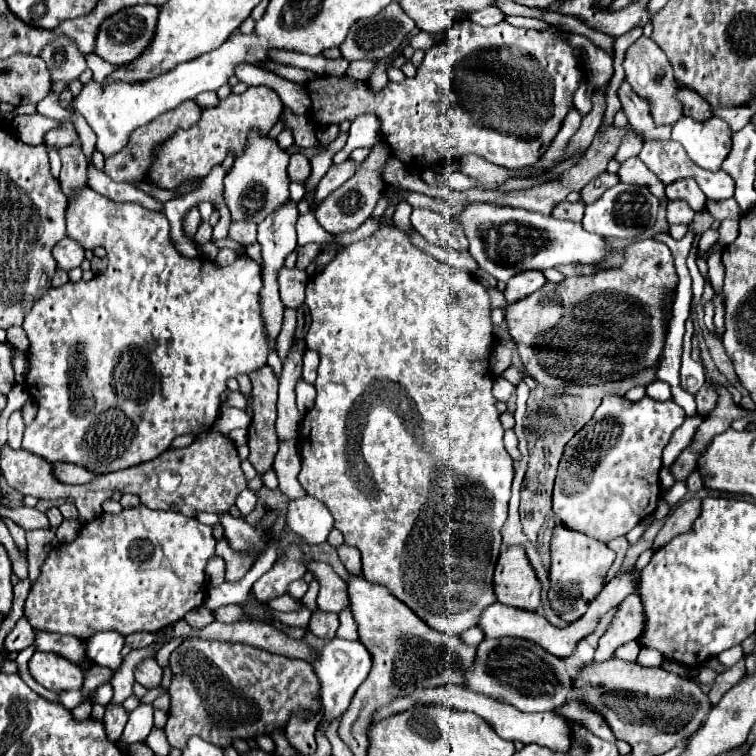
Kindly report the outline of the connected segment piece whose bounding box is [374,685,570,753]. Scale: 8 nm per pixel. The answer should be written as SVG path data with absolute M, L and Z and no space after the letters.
M442 685L442 687L436 687L436 689L420 689L420 693L412 693L412 697L400 697L396 699L392 705L380 709L374 717L374 721L378 719L384 719L392 713L398 713L398 711L404 711L404 709L410 709L414 703L444 703L452 709L466 709L466 711L472 711L480 717L484 717L486 721L490 721L496 729L496 733L502 737L502 739L508 739L508 741L522 741L524 745L528 743L536 743L536 745L542 745L542 747L548 747L552 751L560 751L560 753L566 753L570 749L570 729L568 729L568 723L566 719L562 719L560 715L556 713L520 713L516 707L512 705L504 705L492 697L484 697L484 695L476 695L468 689L462 689L460 685Z

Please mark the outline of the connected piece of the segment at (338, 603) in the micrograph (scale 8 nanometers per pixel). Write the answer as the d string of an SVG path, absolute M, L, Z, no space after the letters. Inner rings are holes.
M328 583L320 587L317 599L318 611L332 611L340 613L344 607L348 607L348 593L342 583Z

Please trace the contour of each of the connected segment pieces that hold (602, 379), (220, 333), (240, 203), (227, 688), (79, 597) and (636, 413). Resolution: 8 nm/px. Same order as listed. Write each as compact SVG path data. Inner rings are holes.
M644 239L644 241L634 241L632 245L628 245L624 249L624 265L622 267L616 267L616 269L598 269L596 273L592 275L576 275L576 277L566 277L564 281L560 283L552 283L552 281L546 281L546 285L542 289L538 289L536 293L512 303L508 309L506 309L506 323L508 323L508 329L510 329L510 335L512 339L518 343L518 353L520 353L520 359L528 371L528 375L532 379L536 379L540 385L544 387L550 387L550 389L560 389L564 385L600 385L600 383L610 383L610 381L622 381L624 377L630 377L638 371L646 371L646 369L652 369L664 349L664 341L666 341L666 329L668 329L668 321L670 321L670 307L672 307L672 295L676 291L676 285L678 285L678 275L676 275L676 267L674 267L674 257L672 257L672 251L666 243L658 243L654 239ZM542 341L608 341L608 349L606 355L600 355L600 349L598 353L592 353L590 349L580 349L578 353L570 353L570 351L562 351L562 349L554 349L554 347L544 347Z
M88 185L78 189L70 197L70 203L66 209L66 233L70 239L76 239L84 249L104 247L108 253L108 269L104 273L92 277L90 281L66 283L60 289L56 289L56 287L48 289L48 293L44 297L40 297L24 317L22 329L26 331L28 341L30 341L30 349L28 349L30 371L28 371L26 381L34 383L30 395L34 399L38 399L38 415L30 423L30 427L26 427L22 447L52 463L53 461L78 463L88 469L94 469L96 473L110 473L110 471L126 469L126 467L132 467L132 465L138 465L138 463L158 457L162 451L166 451L170 447L172 439L178 435L186 435L186 433L200 435L200 433L212 429L212 425L218 417L220 395L228 389L226 387L228 379L238 377L242 373L250 375L256 369L262 369L268 359L266 325L264 325L262 307L260 307L262 277L260 277L258 263L252 261L244 249L236 251L238 259L226 267L218 267L214 261L208 261L204 257L186 257L172 243L170 223L164 213L148 211L138 203L112 201L112 199L96 193Z
M252 129L248 133L248 141L242 147L242 153L234 159L234 165L224 177L224 201L232 213L232 221L252 221L260 223L276 205L284 203L288 193L288 167L290 153L278 145L276 139L270 139L258 129Z
M190 639L190 641L184 641L180 643L172 655L170 655L170 669L172 669L172 683L170 683L170 715L168 715L168 723L166 723L166 735L168 735L168 743L172 747L178 747L182 749L186 745L186 741L192 737L192 735L198 735L206 741L212 741L220 747L226 747L232 743L232 739L240 737L240 739L254 739L256 735L262 735L262 733L270 733L272 729L276 727L284 727L288 717L292 713L302 715L304 709L310 709L310 711L318 711L320 709L320 703L316 701L318 697L318 685L316 685L316 675L312 673L312 667L306 663L306 661L294 661L294 659L284 659L282 655L272 655L264 649L258 649L258 647L252 647L252 645L242 645L242 643L220 643L220 641L204 641L204 639Z
M138 505L124 509L120 515L102 513L90 525L84 525L80 535L66 545L56 545L44 565L38 581L32 585L24 611L34 629L68 633L80 639L92 631L118 631L130 635L136 631L158 631L168 627L196 607L206 597L206 563L214 555L216 539L212 527L202 525L198 519L174 513L148 509Z
M604 397L602 405L596 409L594 417L568 441L568 445L564 449L564 455L562 455L562 461L560 461L560 467L558 467L558 475L556 475L556 485L554 485L554 513L556 513L556 517L564 525L568 525L570 529L582 531L588 537L594 537L598 541L606 541L608 543L614 537L626 535L636 523L640 523L644 517L648 517L648 515L652 515L656 511L656 503L658 503L658 497L660 497L660 479L658 479L658 473L662 469L662 451L668 445L672 433L684 423L684 419L686 419L684 409L680 405L676 405L672 399L670 401L654 401L654 399L644 397L642 401L632 403L626 397Z

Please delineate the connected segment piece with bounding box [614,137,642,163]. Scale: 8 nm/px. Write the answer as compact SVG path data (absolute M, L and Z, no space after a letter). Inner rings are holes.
M630 137L628 141L624 141L624 145L620 145L620 149L618 149L618 153L616 153L614 159L618 163L624 163L628 157L636 157L640 153L640 149L642 149L640 137Z

